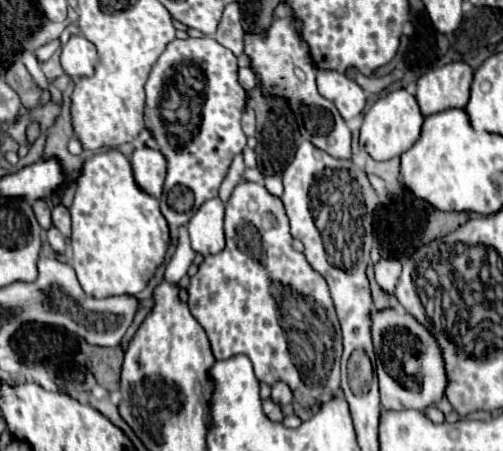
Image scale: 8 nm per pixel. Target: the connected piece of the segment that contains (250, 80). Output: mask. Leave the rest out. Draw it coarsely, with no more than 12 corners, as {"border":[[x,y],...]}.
{"border":[[239,68],[240,84],[247,92],[257,84],[249,68]]}

